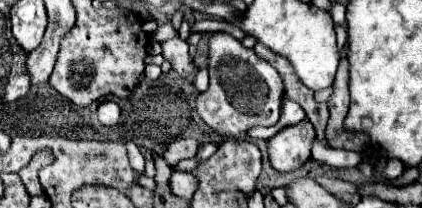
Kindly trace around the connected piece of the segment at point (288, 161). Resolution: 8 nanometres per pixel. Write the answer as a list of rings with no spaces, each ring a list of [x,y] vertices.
[[[300,121],[296,125],[284,127],[272,139],[268,139],[270,163],[276,171],[296,171],[306,161],[310,161],[310,149],[316,139],[316,131],[310,121]]]

